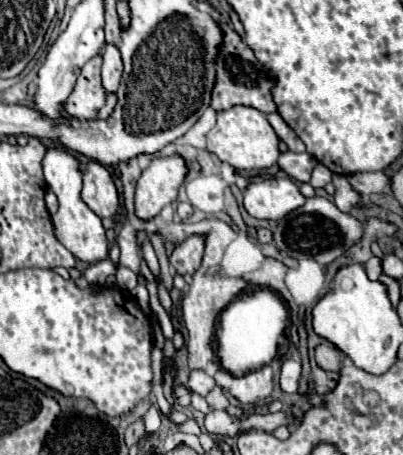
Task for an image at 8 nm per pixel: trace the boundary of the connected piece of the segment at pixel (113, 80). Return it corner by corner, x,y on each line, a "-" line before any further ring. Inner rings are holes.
105,44
105,52
103,52
103,86
107,92
115,92
119,86
119,78
121,78
121,54
119,48
113,44

